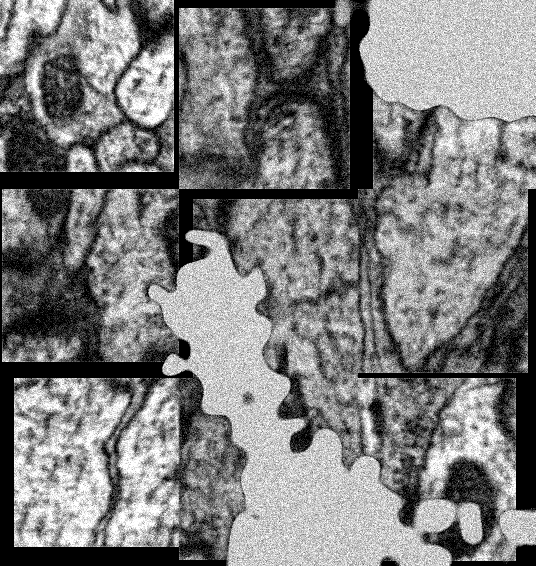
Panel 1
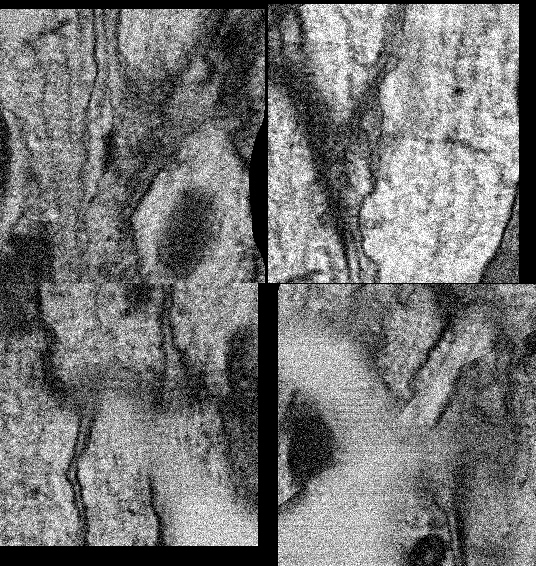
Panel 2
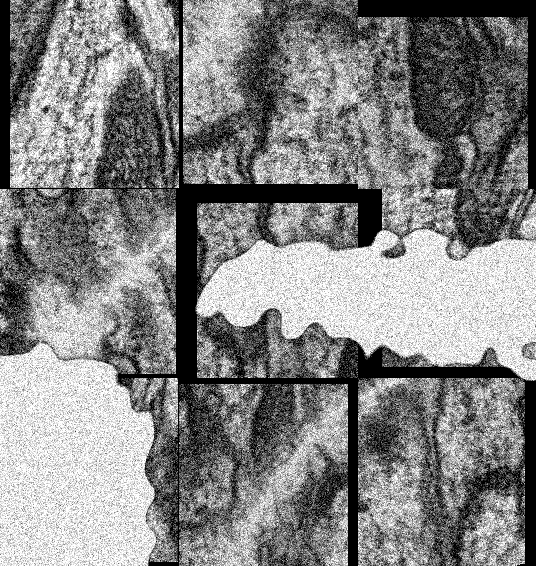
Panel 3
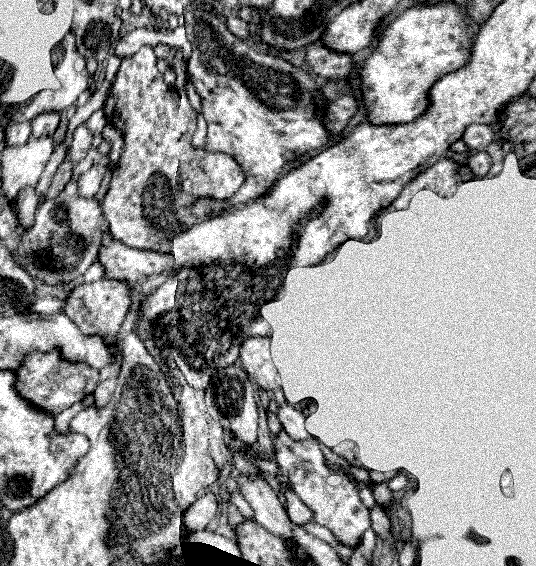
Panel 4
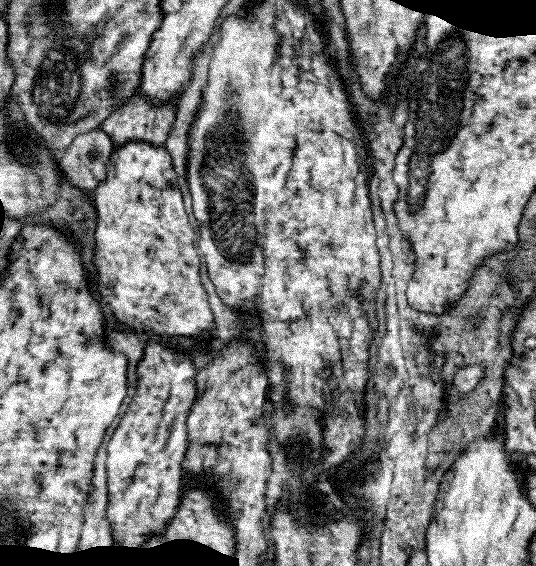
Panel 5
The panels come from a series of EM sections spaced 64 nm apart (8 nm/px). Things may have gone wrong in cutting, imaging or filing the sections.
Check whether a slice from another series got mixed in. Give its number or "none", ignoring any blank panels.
4

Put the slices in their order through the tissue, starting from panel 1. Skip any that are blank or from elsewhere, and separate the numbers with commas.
1, 2, 5, 3

